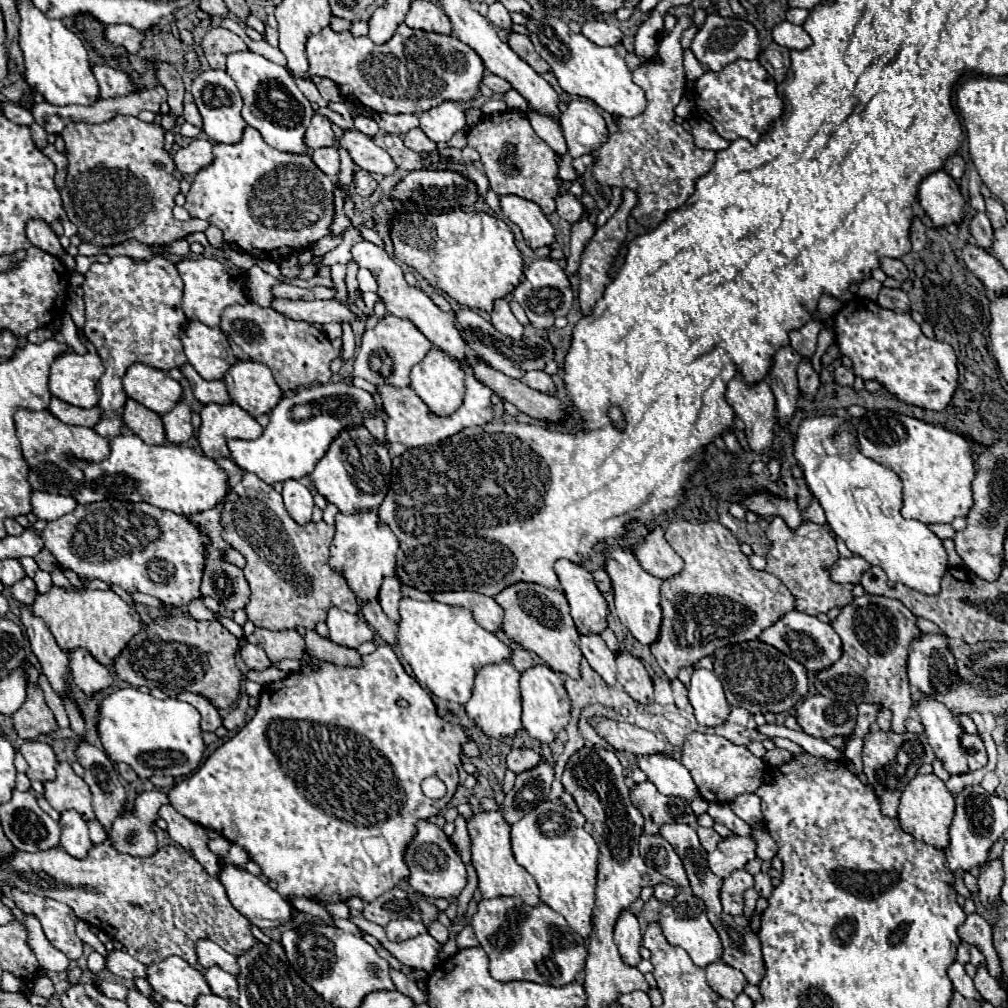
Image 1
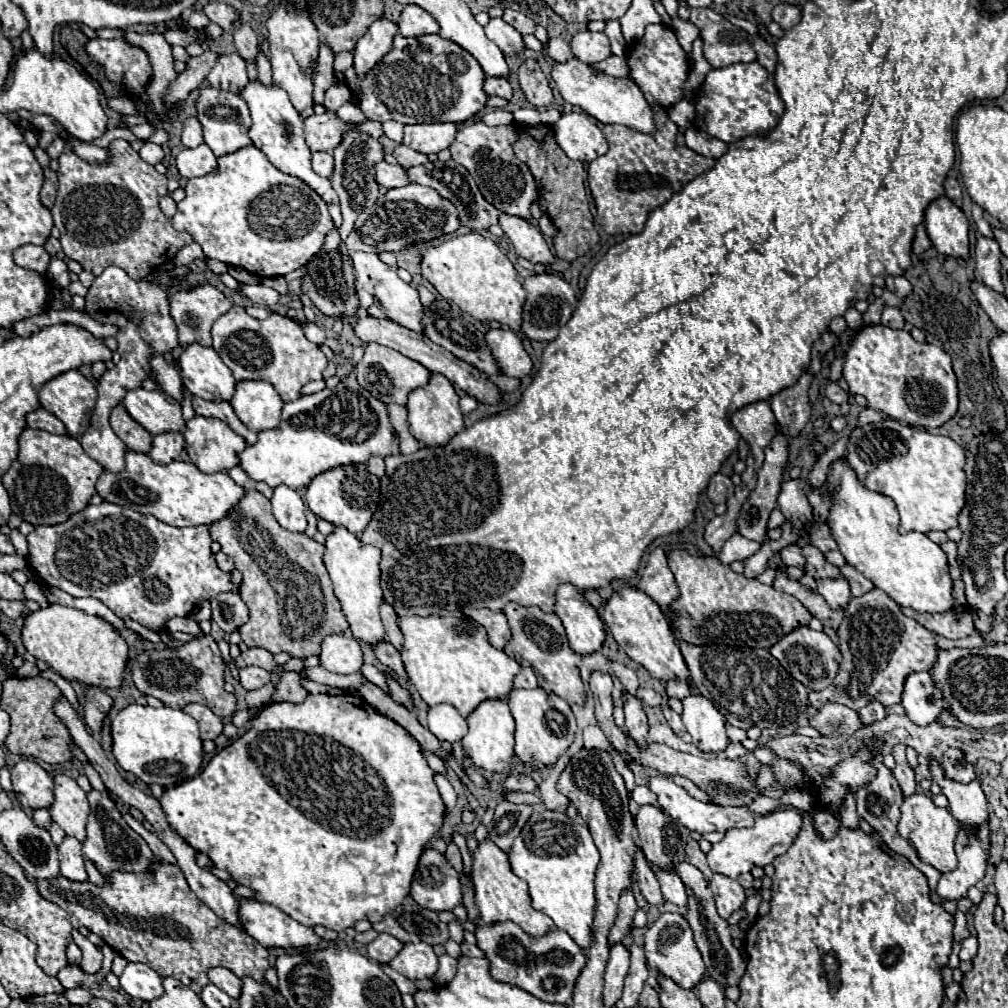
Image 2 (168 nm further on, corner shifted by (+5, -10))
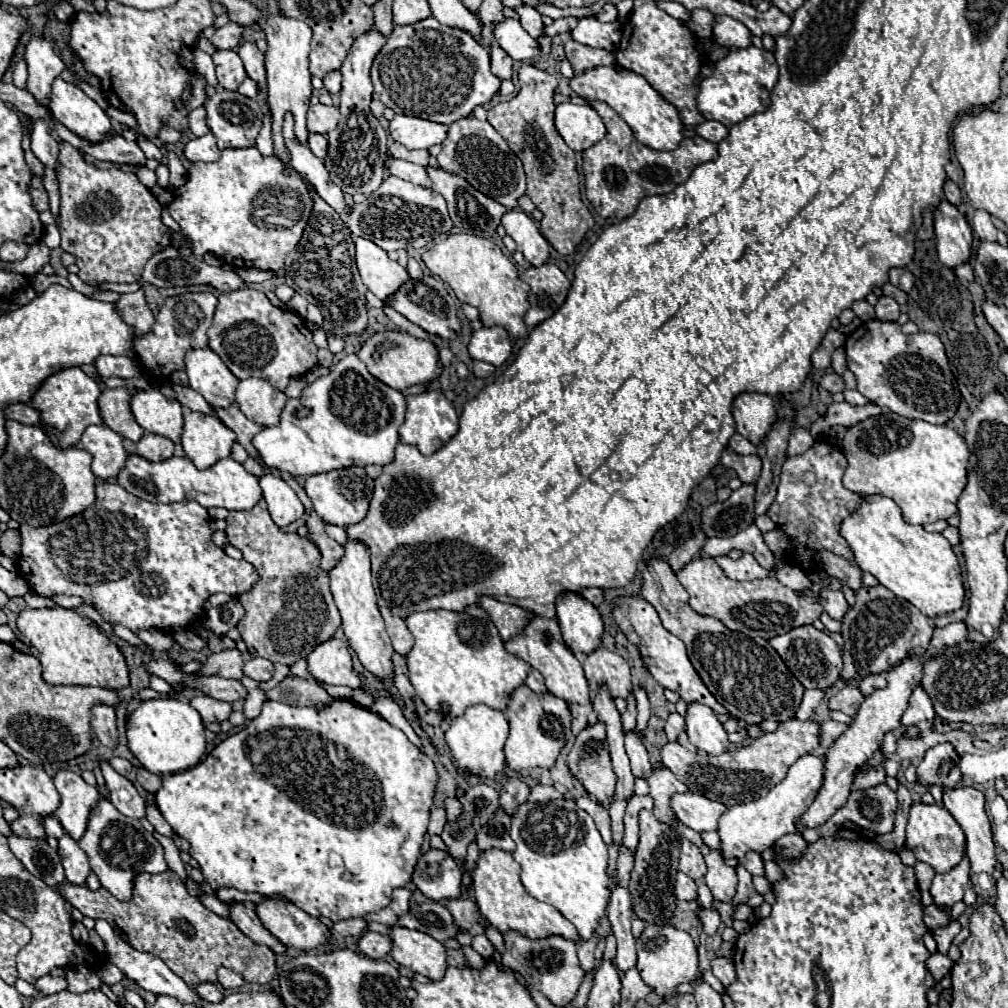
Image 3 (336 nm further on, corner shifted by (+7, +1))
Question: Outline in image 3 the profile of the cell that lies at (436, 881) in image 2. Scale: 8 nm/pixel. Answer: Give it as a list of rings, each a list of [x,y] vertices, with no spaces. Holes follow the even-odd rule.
[[[429,849],[419,857],[413,883],[427,899],[453,899],[461,895],[461,869],[447,851]]]

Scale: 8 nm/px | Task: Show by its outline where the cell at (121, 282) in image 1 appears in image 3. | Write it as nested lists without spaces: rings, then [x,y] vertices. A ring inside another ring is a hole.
[[[105,423],[97,427],[87,427],[79,443],[93,455],[91,469],[97,479],[117,477],[117,473],[123,469],[127,459],[123,437]]]

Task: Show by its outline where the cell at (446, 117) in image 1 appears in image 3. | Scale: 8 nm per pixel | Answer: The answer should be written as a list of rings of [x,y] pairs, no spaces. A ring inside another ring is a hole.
[[[395,115],[389,123],[391,137],[405,145],[407,149],[429,149],[437,143],[443,143],[449,127],[443,123],[433,123],[421,117]]]

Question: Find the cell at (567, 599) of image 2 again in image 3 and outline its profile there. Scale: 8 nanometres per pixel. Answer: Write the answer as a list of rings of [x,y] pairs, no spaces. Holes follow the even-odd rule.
[[[563,593],[557,597],[557,619],[571,651],[591,653],[599,647],[603,635],[601,615],[579,593]]]

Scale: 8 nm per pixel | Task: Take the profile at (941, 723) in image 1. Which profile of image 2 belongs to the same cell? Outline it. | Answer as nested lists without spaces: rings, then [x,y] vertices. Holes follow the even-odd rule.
[[[931,762],[931,774],[933,780],[941,786],[943,794],[949,800],[949,812],[963,828],[981,828],[985,822],[989,822],[989,810],[987,800],[981,790],[979,780],[973,780],[971,784],[961,784],[947,780],[945,774],[941,774],[941,762]]]

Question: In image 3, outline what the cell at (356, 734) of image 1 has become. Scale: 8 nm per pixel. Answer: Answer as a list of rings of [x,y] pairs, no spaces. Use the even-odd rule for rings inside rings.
[[[333,699],[331,703],[323,707],[291,707],[277,701],[265,701],[261,715],[251,719],[247,727],[243,727],[239,733],[229,735],[225,741],[221,741],[199,765],[163,775],[163,783],[159,791],[155,793],[155,803],[165,821],[173,827],[173,831],[187,839],[191,843],[189,855],[201,865],[203,877],[207,885],[199,887],[199,883],[185,883],[187,891],[191,895],[199,895],[199,889],[213,893],[217,887],[235,887],[243,893],[259,893],[259,895],[281,895],[289,903],[295,903],[305,913],[313,917],[329,917],[333,923],[349,917],[363,917],[365,913],[381,911],[391,903],[391,895],[395,889],[405,887],[411,881],[413,869],[417,865],[417,859],[421,855],[421,845],[427,833],[429,825],[429,813],[433,807],[433,795],[437,785],[437,771],[433,761],[427,755],[421,755],[421,751],[407,739],[407,735],[387,723],[377,713],[357,705],[351,699]]]

